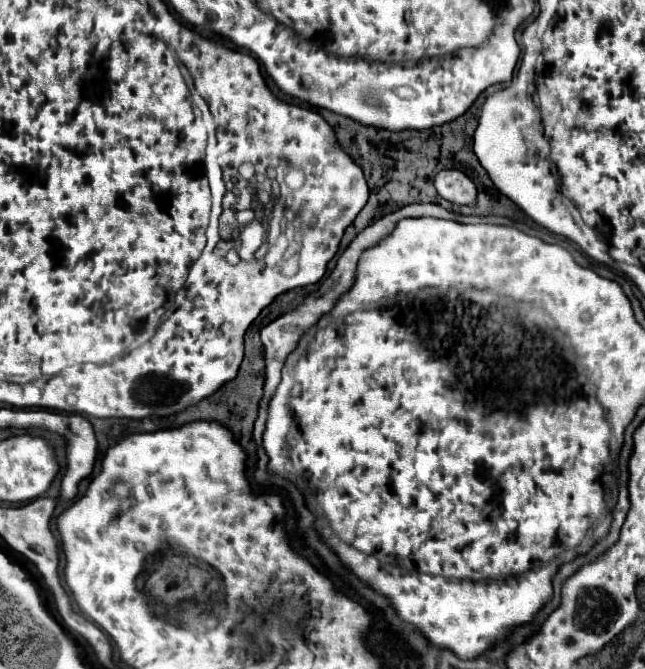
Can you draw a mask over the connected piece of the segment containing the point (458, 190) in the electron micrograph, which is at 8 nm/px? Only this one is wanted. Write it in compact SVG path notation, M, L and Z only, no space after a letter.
M442 170L440 174L434 176L434 186L438 194L452 204L474 204L476 202L476 186L460 170Z

